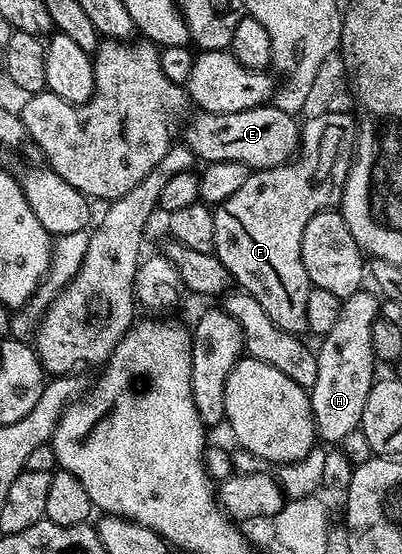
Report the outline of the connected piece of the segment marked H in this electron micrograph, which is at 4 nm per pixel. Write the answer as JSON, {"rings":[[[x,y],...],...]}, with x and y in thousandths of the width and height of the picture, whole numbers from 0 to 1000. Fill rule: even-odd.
{"rings":[[[898,522],[876,532],[853,538],[846,570],[836,576],[836,585],[821,599],[803,606],[803,616],[789,625],[784,644],[789,648],[789,681],[786,691],[771,704],[771,731],[779,736],[781,762],[789,783],[816,796],[846,800],[858,787],[876,780],[900,762],[905,731],[915,720],[915,706],[935,684],[930,675],[930,659],[935,646],[925,630],[923,587],[943,574],[948,563],[948,545],[933,527],[915,527],[915,522]]]}

